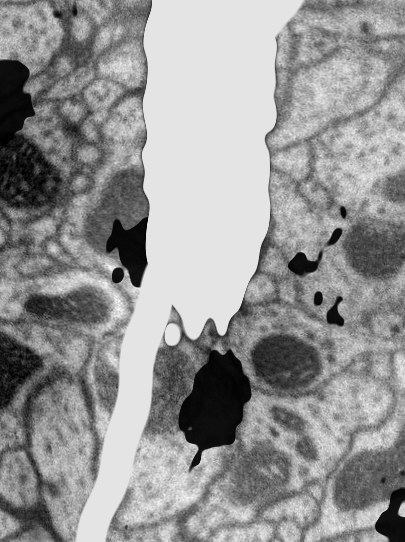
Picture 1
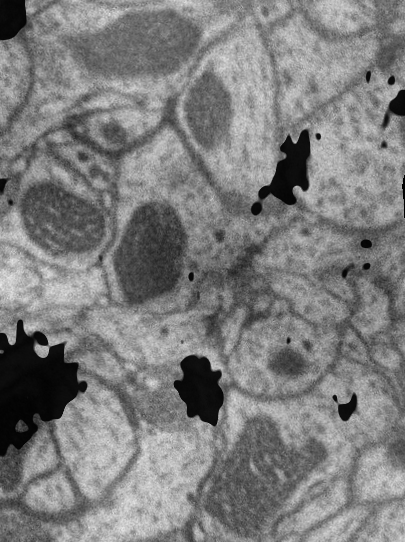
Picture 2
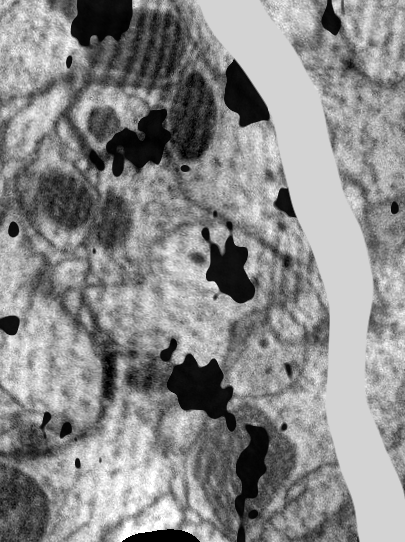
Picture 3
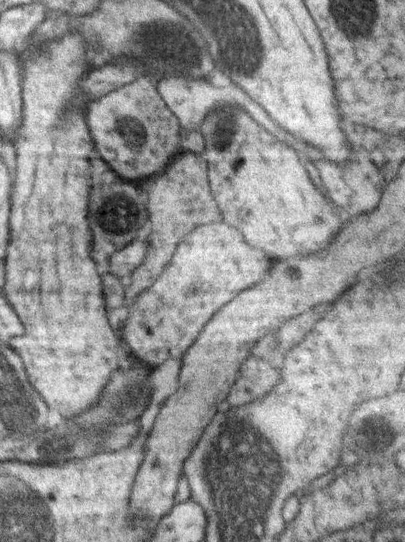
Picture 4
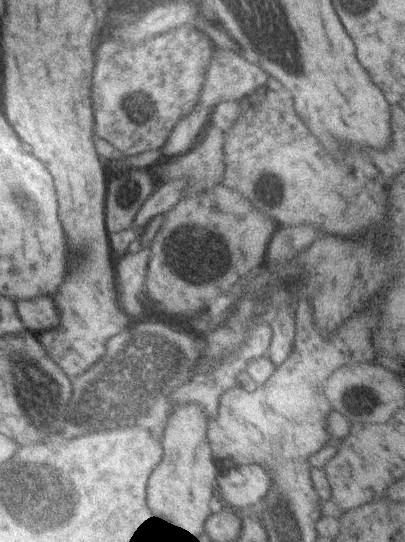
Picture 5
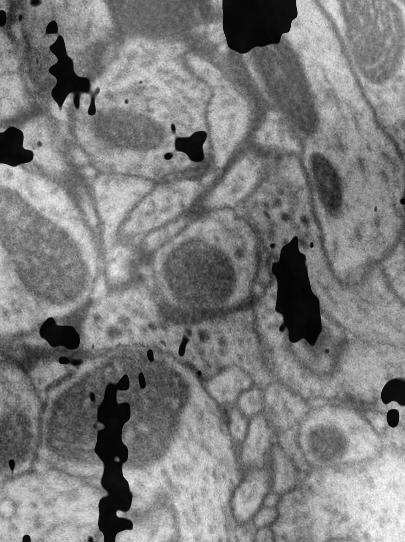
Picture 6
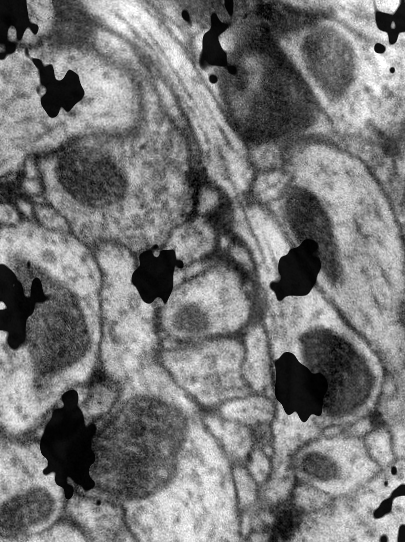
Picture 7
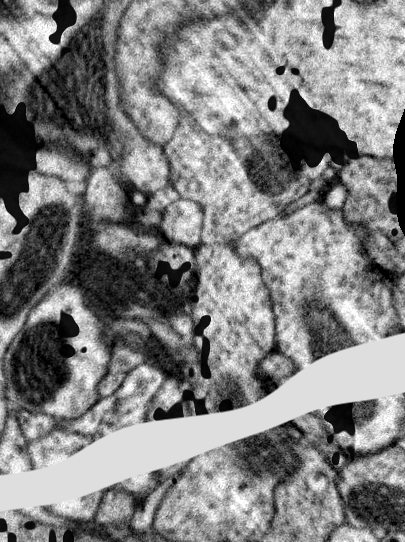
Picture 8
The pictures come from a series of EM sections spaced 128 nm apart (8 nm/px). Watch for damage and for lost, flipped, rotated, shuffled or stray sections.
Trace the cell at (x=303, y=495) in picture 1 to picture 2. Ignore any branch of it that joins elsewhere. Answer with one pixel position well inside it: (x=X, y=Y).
(x=315, y=511)

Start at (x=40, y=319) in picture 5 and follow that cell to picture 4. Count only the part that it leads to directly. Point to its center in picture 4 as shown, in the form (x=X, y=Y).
(x=0, y=320)

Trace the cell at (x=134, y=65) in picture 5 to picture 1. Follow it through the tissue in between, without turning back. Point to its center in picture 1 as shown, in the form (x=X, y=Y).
(x=99, y=94)

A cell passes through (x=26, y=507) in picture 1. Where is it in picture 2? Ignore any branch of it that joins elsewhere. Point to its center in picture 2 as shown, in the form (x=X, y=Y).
(x=52, y=496)

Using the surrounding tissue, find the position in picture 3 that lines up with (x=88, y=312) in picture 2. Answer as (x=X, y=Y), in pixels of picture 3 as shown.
(x=67, y=283)

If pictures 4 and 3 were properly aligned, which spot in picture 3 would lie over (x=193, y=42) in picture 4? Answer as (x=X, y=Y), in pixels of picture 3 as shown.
(x=171, y=42)

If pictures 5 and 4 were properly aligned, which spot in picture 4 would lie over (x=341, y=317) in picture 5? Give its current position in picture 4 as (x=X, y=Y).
(x=339, y=349)

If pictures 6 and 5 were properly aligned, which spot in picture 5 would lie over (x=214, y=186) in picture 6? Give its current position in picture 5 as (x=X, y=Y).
(x=201, y=162)

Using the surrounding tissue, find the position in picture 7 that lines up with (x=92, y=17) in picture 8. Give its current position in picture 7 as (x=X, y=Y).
(x=255, y=49)

